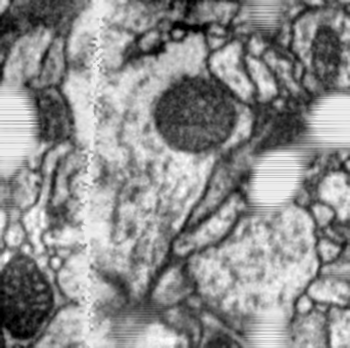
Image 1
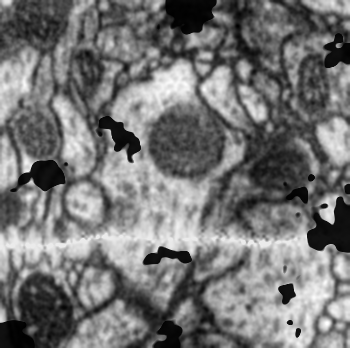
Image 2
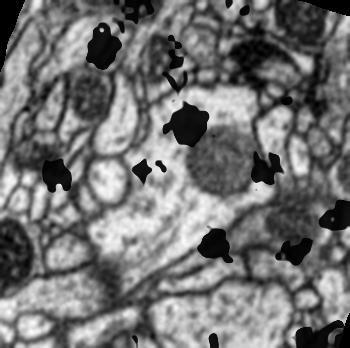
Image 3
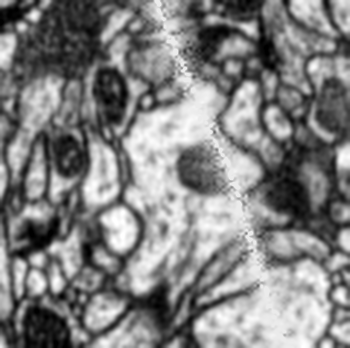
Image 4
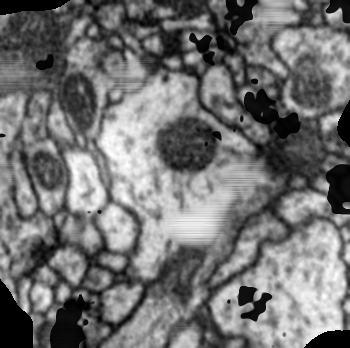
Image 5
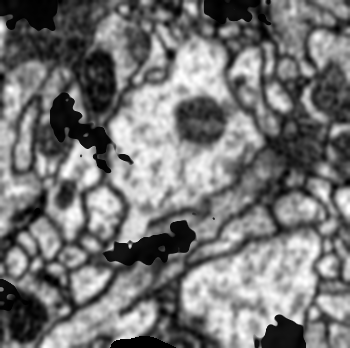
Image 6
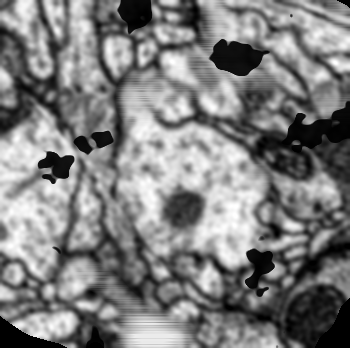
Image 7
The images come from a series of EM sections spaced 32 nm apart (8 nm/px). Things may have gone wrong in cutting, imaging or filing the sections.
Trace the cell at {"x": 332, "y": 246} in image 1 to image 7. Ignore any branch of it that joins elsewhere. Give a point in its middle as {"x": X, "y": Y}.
{"x": 13, "y": 273}

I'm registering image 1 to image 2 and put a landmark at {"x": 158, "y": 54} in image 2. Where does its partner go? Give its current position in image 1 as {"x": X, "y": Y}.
{"x": 171, "y": 26}

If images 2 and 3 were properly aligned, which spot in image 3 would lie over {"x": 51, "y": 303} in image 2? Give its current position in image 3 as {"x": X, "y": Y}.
{"x": 16, "y": 249}

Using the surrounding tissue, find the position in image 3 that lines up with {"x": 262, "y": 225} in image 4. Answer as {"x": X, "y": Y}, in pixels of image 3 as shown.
{"x": 255, "y": 246}

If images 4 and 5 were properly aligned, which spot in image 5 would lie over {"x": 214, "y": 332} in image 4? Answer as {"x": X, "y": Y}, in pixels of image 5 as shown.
{"x": 233, "y": 310}

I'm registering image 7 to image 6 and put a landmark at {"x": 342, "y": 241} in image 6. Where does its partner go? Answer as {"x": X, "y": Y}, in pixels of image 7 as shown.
{"x": 31, "y": 298}

